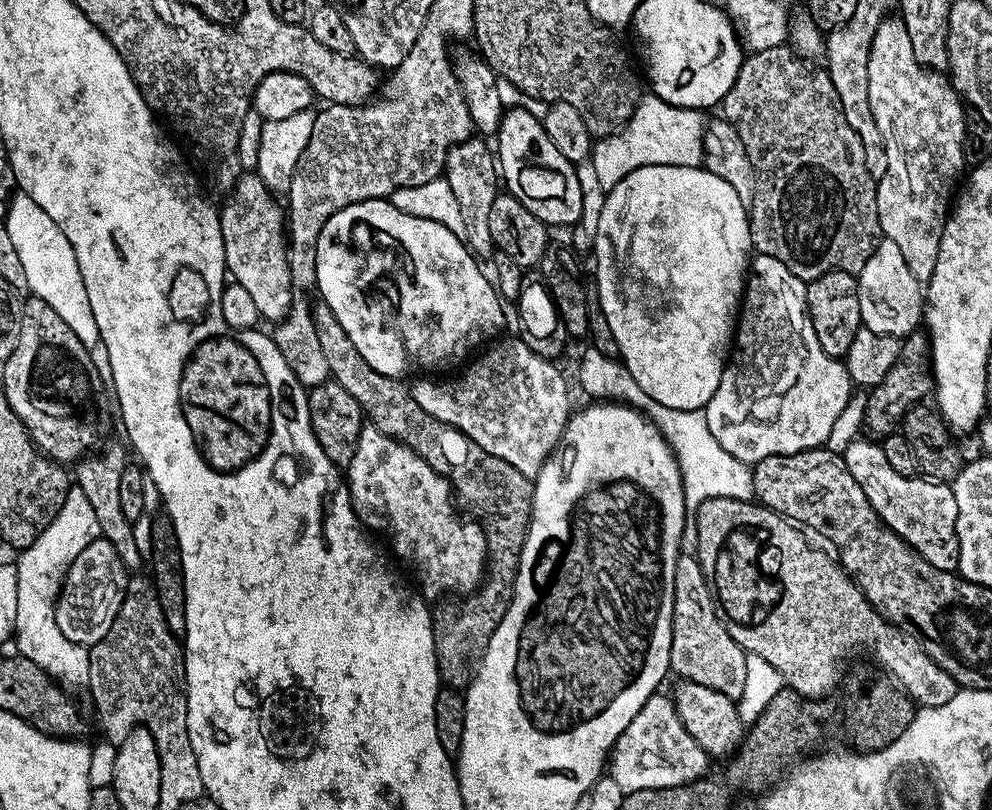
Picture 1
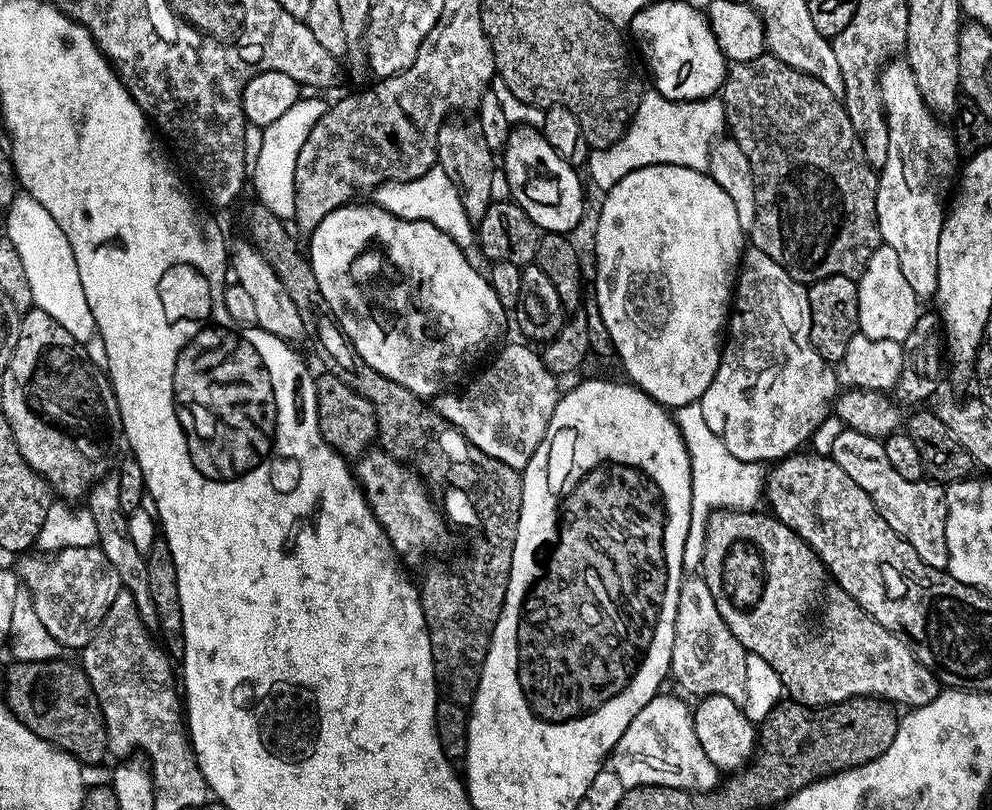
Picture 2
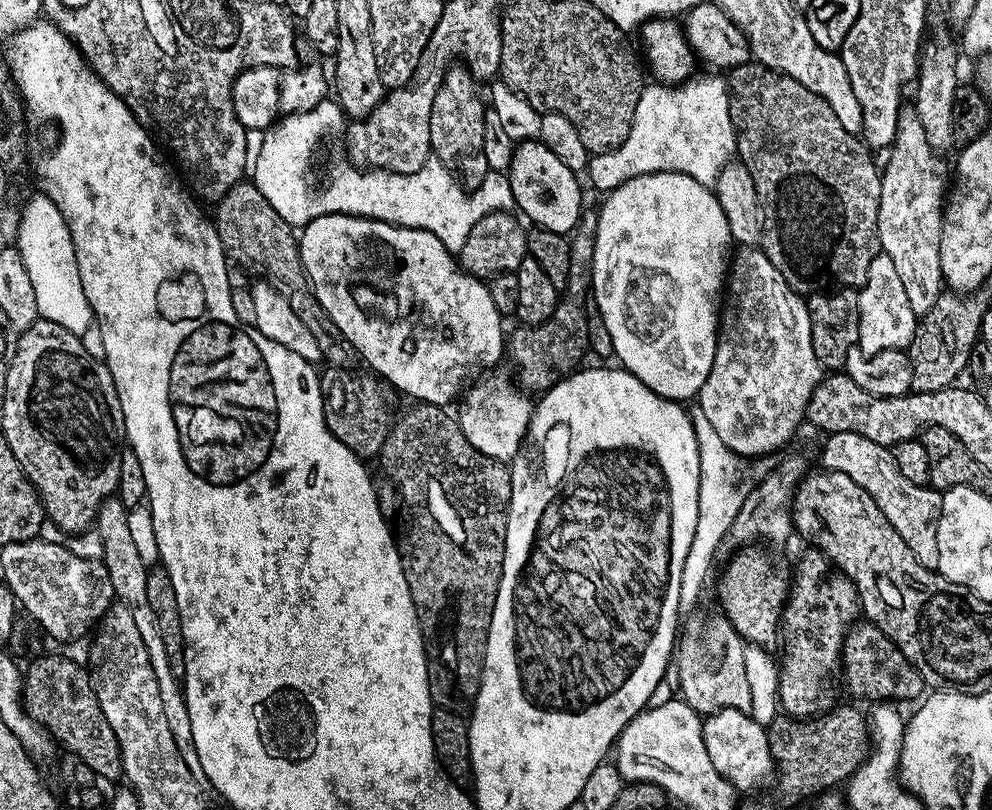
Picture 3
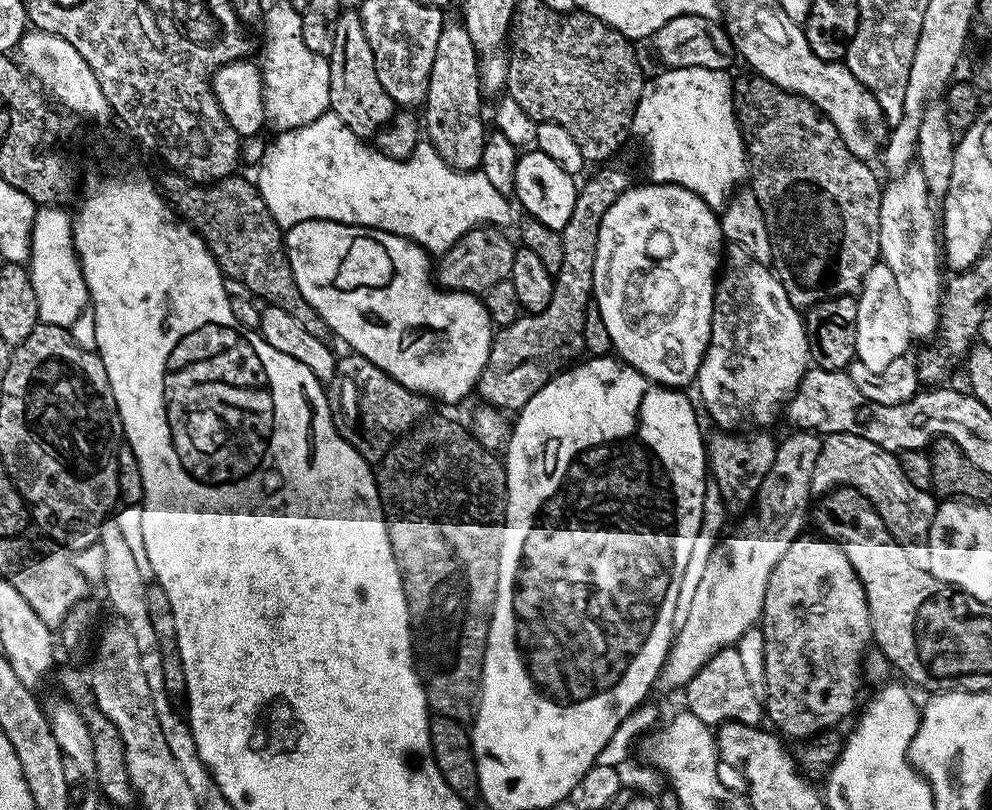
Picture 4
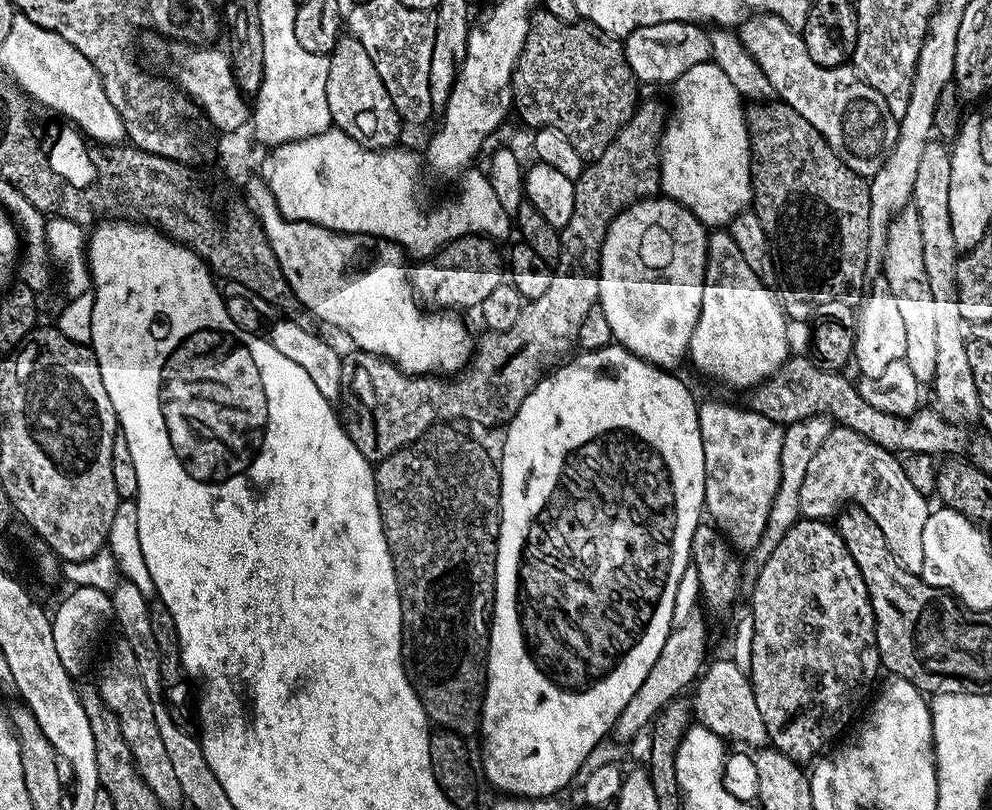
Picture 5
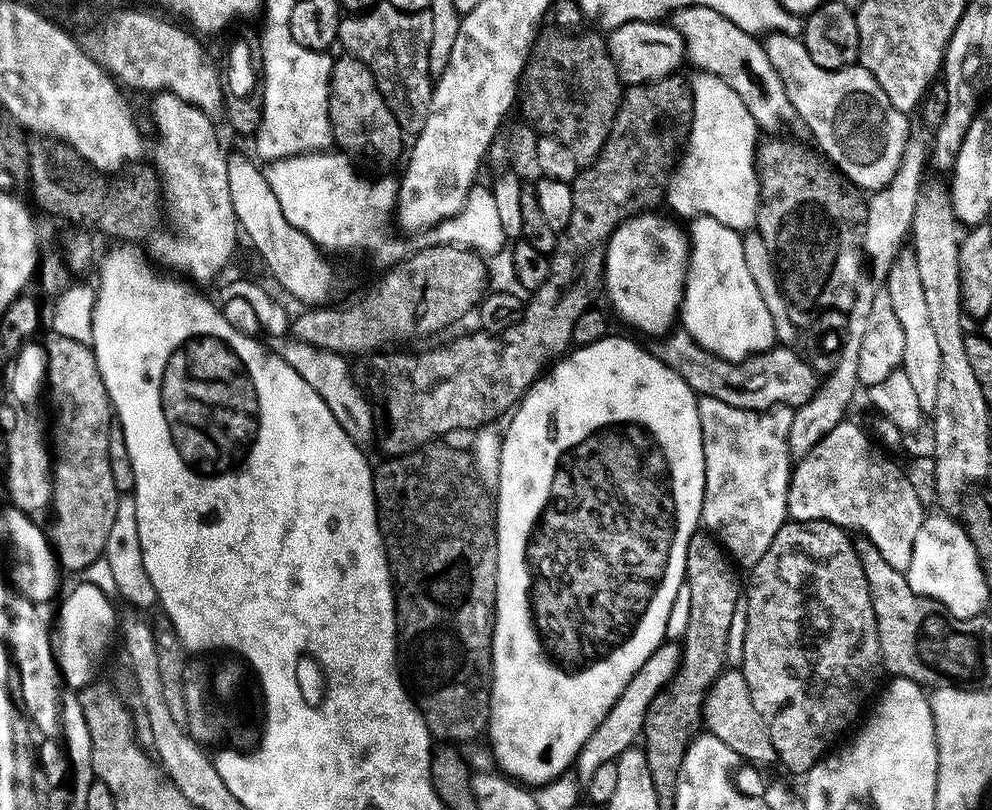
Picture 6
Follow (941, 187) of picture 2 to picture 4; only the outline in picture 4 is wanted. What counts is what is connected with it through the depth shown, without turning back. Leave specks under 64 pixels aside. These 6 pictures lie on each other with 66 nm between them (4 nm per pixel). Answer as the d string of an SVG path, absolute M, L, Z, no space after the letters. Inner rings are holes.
M909 166L889 180L880 193L880 260L890 266L894 282L898 282L902 302L906 302L906 314L910 314L913 337L927 341L937 335L940 325L942 248L938 241L938 212L932 209L934 198L928 193L926 178L919 166Z

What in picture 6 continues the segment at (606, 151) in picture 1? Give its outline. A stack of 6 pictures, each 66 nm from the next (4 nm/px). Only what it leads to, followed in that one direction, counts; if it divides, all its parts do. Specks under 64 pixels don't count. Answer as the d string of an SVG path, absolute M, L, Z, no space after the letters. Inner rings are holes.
M697 71L695 75L696 77L691 77L690 80L690 87L692 90L692 125L688 131L687 141L676 161L676 167L672 169L668 177L666 204L669 204L669 206L677 212L677 214L675 213L677 217L688 216L687 218L695 218L697 216L709 216L710 218L718 218L718 222L722 222L722 226L730 226L736 232L743 233L745 230L751 229L753 225L755 225L756 211L760 205L760 183L756 177L758 129L754 118L750 114L750 110L746 110L746 105L742 103L742 98L738 94L734 94L734 90L730 90L730 86L726 86L726 82L722 82L720 78L709 72Z

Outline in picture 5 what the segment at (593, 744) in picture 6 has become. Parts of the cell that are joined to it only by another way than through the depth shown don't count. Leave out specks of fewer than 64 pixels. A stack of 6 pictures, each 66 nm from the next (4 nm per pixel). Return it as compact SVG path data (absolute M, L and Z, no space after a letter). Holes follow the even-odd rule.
M700 612L693 613L685 623L673 627L672 632L667 636L667 640L662 651L658 656L658 662L650 666L650 674L646 674L646 682L626 702L626 708L616 719L614 736L617 741L627 742L626 740L634 737L644 728L647 729L660 711L672 700L681 695L683 688L691 689L695 685L702 669L705 667L706 642L708 640L708 628Z

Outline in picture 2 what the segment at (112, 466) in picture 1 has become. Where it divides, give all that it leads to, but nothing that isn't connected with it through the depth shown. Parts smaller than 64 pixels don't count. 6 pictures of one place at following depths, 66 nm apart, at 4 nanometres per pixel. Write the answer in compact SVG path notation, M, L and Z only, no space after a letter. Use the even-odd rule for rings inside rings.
M115 474L103 476L95 486L93 486L86 497L86 507L94 518L96 527L96 539L98 547L110 558L110 566L118 570L118 578L123 591L130 593L134 602L138 606L140 616L145 624L152 626L157 623L154 602L151 601L149 583L147 581L147 562L145 555L138 552L128 529L129 513L122 510L122 502L118 502L118 478Z

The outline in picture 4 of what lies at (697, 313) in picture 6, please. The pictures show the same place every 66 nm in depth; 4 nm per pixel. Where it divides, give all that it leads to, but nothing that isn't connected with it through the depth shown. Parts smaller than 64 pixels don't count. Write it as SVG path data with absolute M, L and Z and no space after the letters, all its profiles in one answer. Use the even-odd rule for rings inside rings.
M741 244L731 245L723 257L716 282L710 342L694 381L709 418L724 430L767 429L779 412L781 415L809 367L808 335L801 309L790 302L780 277L769 265L750 258Z

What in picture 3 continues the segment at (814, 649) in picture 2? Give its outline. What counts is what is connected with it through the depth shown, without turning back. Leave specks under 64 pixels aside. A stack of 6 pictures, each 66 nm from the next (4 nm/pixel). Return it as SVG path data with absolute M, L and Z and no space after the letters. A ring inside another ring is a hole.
M744 546L728 564L720 576L716 592L720 595L723 615L734 626L736 633L744 637L749 645L772 646L781 635L780 617L786 599L786 580L780 572L772 569L772 560L760 546ZM867 622L857 623L848 632L844 640L844 655L842 657L842 676L848 679L848 692L852 696L861 696L871 702L900 702L896 700L919 701L925 695L926 685L906 662L906 658L894 646L894 642L882 630Z

